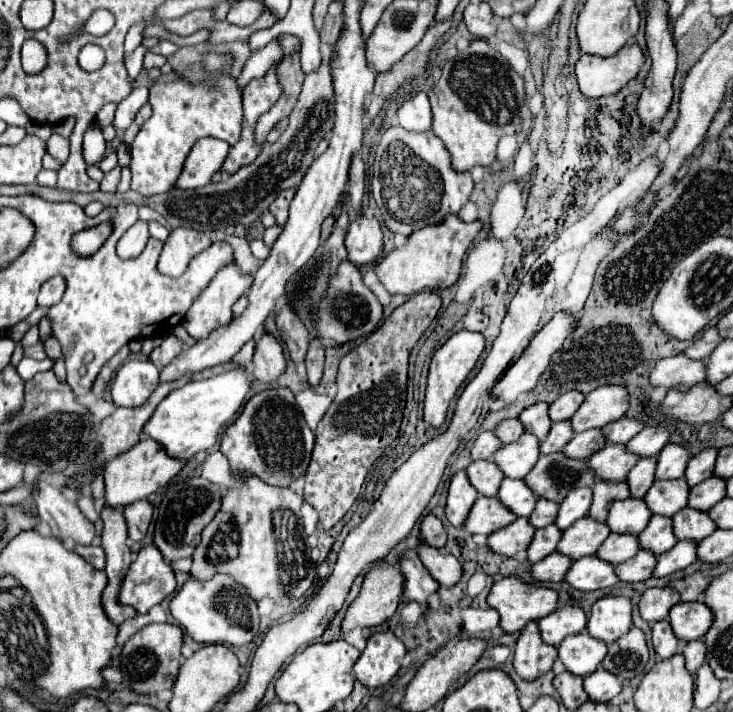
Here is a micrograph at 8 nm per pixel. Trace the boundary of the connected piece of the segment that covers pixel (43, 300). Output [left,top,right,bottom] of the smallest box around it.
[38,277,66,307]

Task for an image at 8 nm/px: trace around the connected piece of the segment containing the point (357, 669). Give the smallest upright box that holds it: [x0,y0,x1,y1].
[354,631,406,687]

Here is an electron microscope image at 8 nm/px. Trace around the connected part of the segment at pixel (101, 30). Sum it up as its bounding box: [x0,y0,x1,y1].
[86,9,116,35]

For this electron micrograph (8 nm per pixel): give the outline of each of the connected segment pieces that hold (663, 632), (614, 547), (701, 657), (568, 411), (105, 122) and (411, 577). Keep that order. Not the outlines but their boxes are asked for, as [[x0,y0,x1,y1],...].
[[652,619,678,659],[596,533,640,563],[682,639,706,673],[550,389,584,421],[96,103,116,127],[402,549,440,611]]

